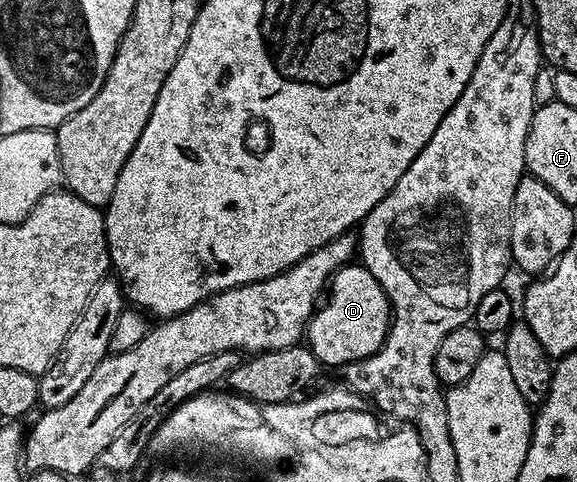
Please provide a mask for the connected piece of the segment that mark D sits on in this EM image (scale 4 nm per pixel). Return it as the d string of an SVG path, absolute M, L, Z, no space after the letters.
M348 263L339 266L337 272L331 276L325 300L316 308L307 325L305 341L313 351L313 355L317 355L320 366L342 367L348 365L350 361L360 361L366 357L372 357L385 343L390 330L391 300L385 295L381 283L377 283L377 279L373 279L371 272L362 263Z

